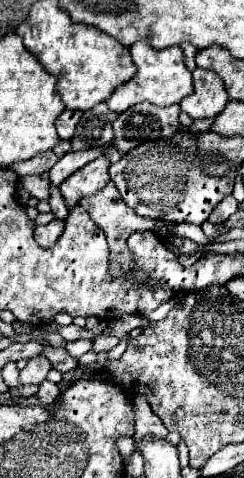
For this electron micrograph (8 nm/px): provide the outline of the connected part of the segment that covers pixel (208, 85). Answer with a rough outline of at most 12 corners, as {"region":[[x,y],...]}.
{"region":[[196,67],[194,93],[180,101],[192,119],[216,117],[228,95],[214,71]]}

